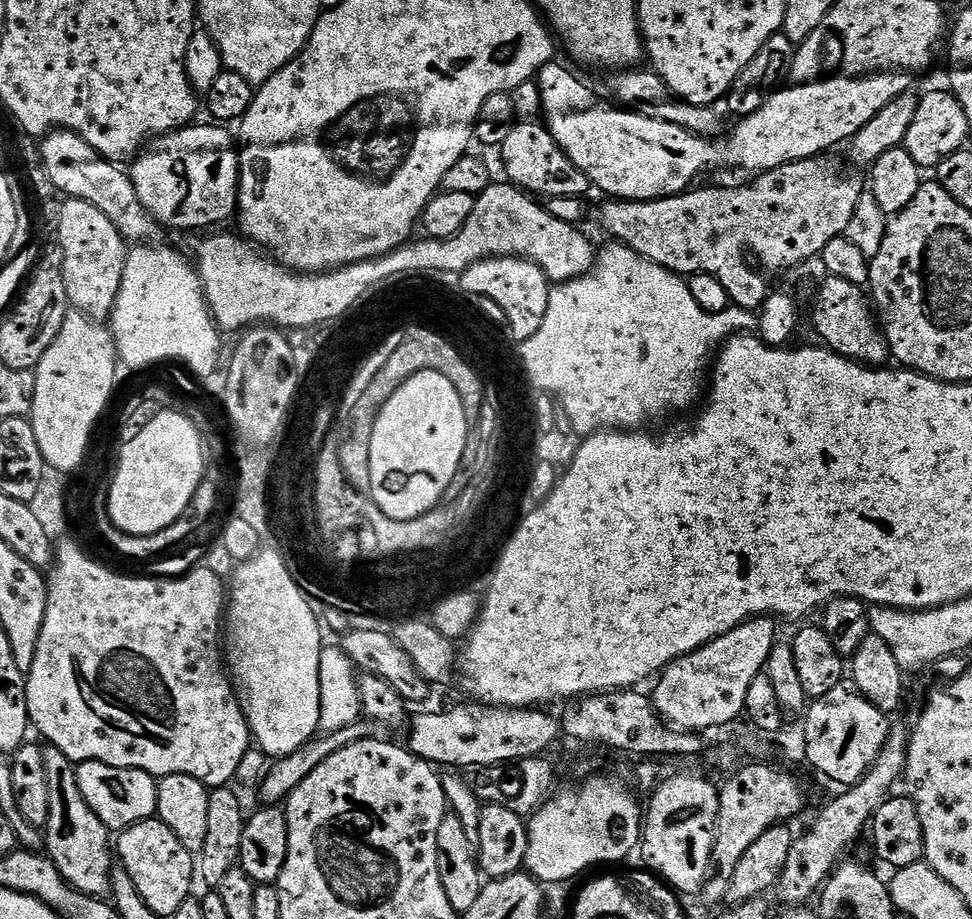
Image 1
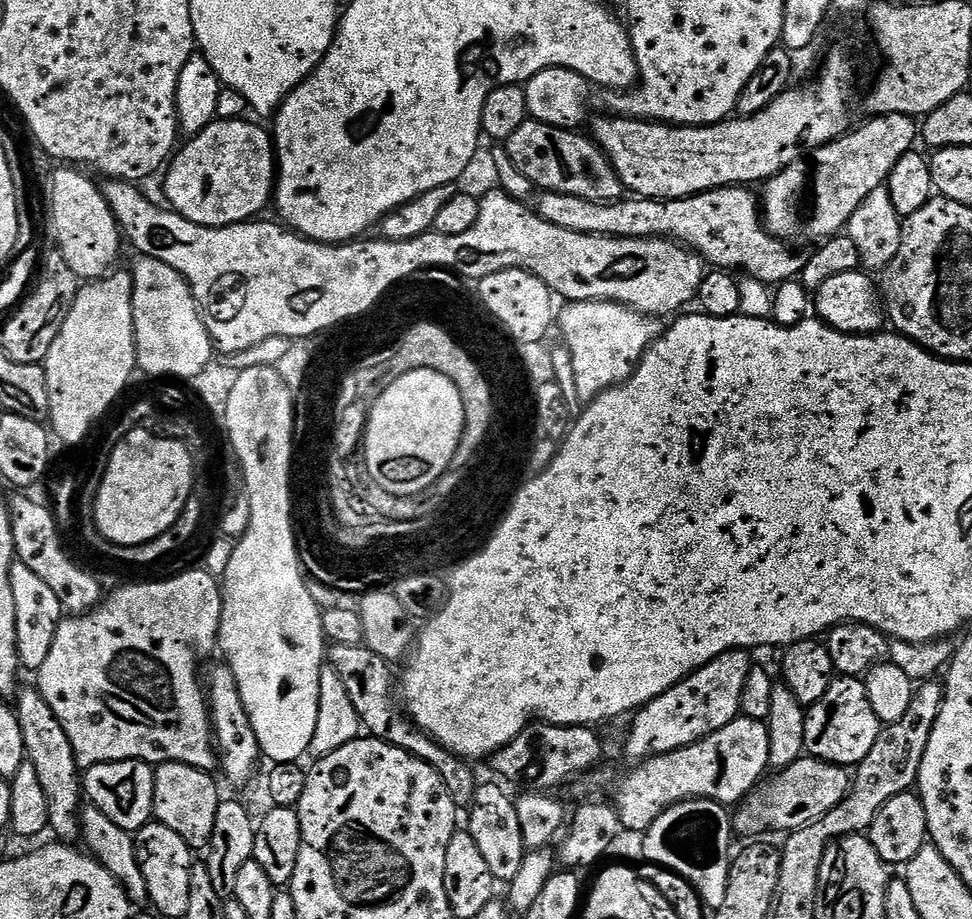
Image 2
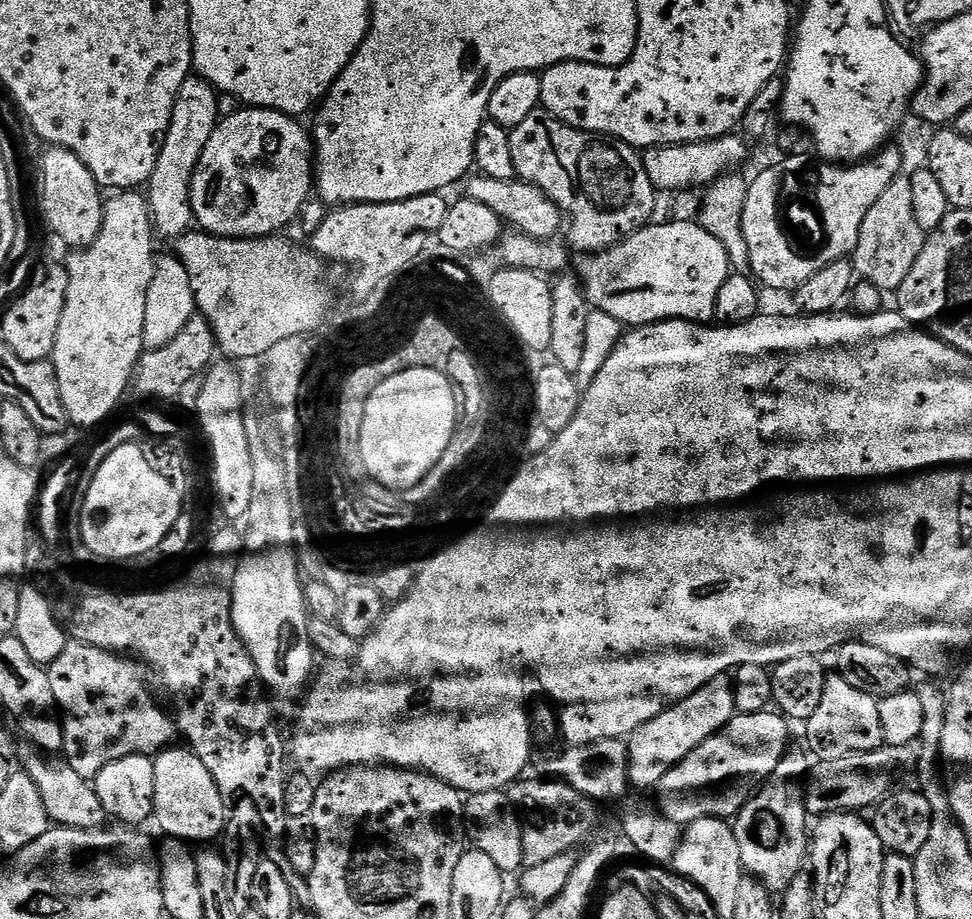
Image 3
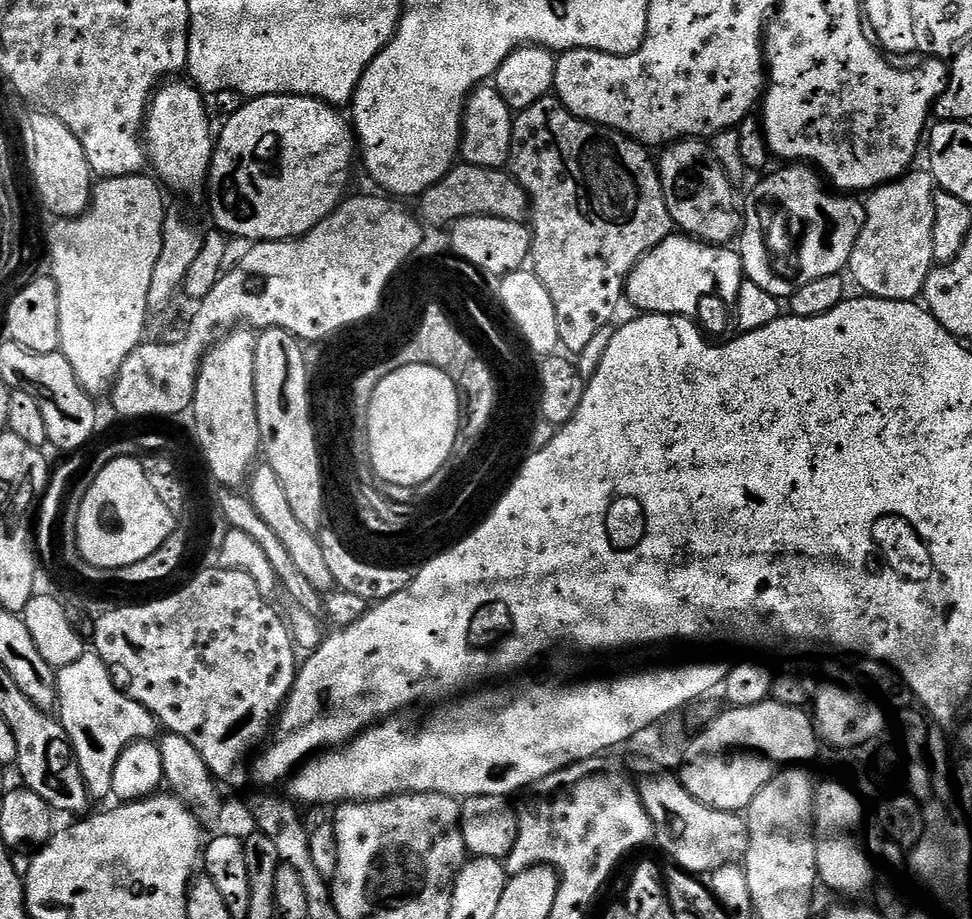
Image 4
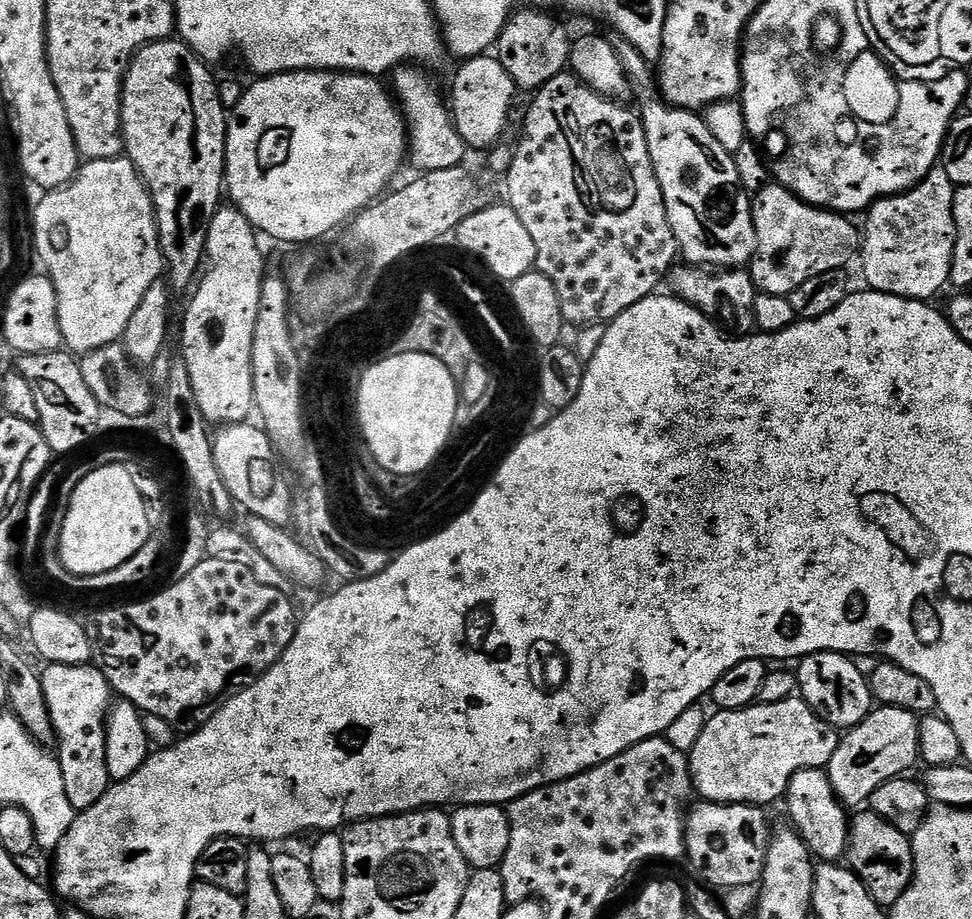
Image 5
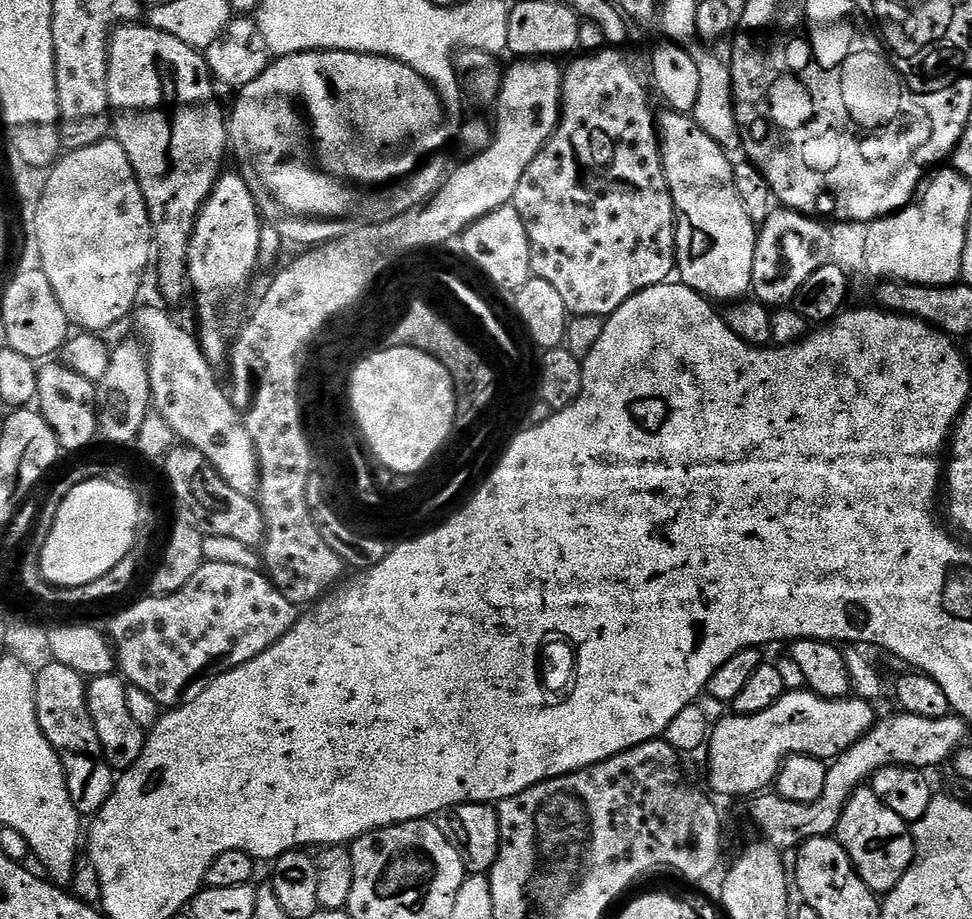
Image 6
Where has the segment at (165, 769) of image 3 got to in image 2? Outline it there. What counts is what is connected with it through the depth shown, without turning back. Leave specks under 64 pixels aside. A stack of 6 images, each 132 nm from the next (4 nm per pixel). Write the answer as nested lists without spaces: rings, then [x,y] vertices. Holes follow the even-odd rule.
[[[168,761],[155,769],[153,817],[181,834],[193,850],[205,849],[213,836],[216,812],[222,801],[212,776],[200,768]]]

